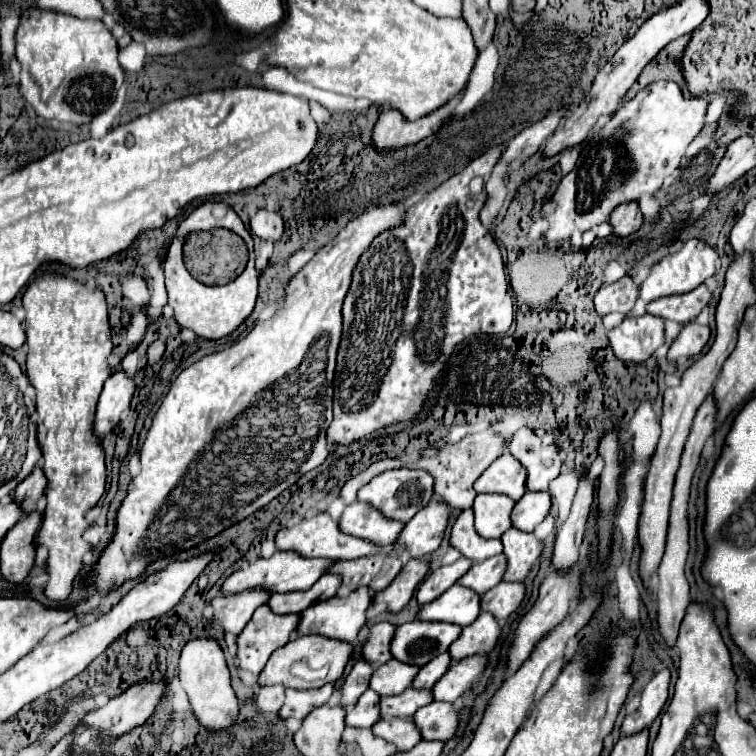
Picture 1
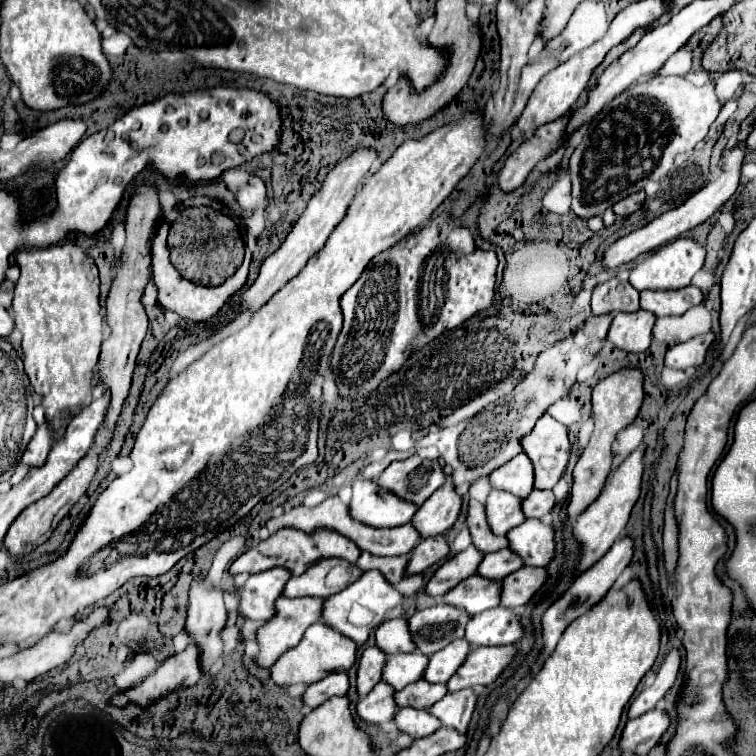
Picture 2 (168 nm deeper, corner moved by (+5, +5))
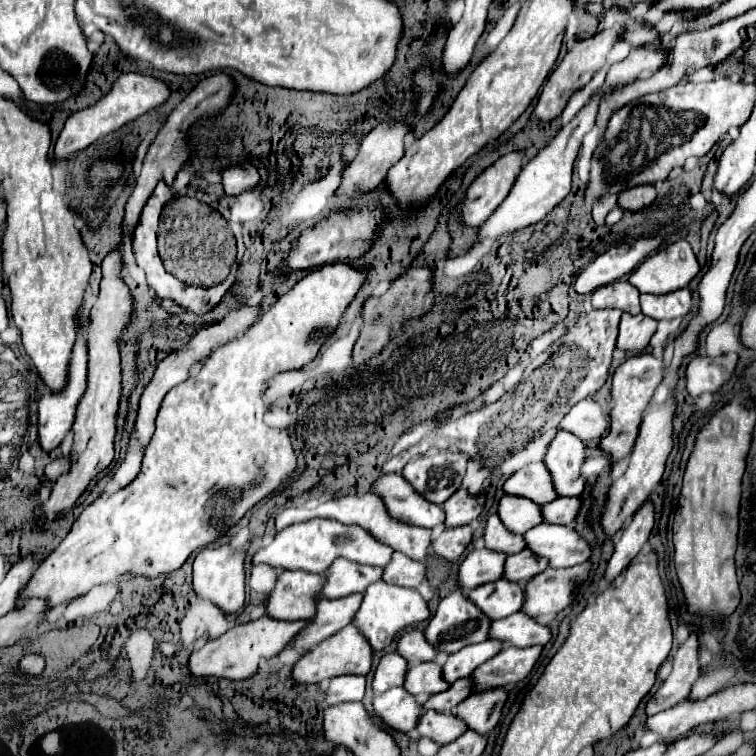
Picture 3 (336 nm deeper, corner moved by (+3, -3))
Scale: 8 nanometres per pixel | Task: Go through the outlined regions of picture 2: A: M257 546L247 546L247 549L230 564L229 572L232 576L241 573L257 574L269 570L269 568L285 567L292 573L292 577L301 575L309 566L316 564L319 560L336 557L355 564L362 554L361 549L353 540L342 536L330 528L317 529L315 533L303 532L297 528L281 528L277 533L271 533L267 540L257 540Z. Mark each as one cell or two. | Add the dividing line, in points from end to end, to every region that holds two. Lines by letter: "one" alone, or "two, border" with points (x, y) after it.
A: one

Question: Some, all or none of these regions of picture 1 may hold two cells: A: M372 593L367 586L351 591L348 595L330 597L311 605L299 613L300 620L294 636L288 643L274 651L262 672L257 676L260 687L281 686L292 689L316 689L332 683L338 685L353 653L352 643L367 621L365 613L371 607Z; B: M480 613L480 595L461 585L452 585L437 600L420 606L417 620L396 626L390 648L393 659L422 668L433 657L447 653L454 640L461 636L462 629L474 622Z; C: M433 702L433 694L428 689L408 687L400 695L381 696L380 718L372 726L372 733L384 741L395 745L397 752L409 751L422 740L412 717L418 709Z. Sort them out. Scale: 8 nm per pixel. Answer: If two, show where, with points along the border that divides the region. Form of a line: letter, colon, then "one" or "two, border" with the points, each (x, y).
A: two, border (294, 635), (321, 634), (351, 643)
B: two, border (417, 620), (439, 620), (460, 624), (463, 627)
C: two, border (381, 718), (386, 716), (411, 718)

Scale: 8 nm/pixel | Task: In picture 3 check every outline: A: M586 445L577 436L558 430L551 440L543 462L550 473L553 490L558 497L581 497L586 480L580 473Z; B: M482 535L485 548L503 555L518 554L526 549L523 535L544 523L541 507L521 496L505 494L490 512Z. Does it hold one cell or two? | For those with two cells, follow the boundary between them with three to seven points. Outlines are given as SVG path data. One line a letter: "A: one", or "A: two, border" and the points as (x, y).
A: one
B: two, border (495, 511), (500, 522), (508, 531), (522, 535)

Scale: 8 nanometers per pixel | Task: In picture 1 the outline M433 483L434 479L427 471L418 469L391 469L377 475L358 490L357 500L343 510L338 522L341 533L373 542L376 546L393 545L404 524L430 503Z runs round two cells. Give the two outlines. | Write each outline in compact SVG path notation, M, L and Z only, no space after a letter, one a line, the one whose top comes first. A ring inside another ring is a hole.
M408 468L391 469L377 475L367 485L361 487L358 490L357 501L366 502L385 517L405 524L430 503L433 497L433 483L434 479L427 471Z
M356 500L345 508L338 522L341 533L373 542L376 546L393 545L404 527L402 522L385 517L366 502Z

